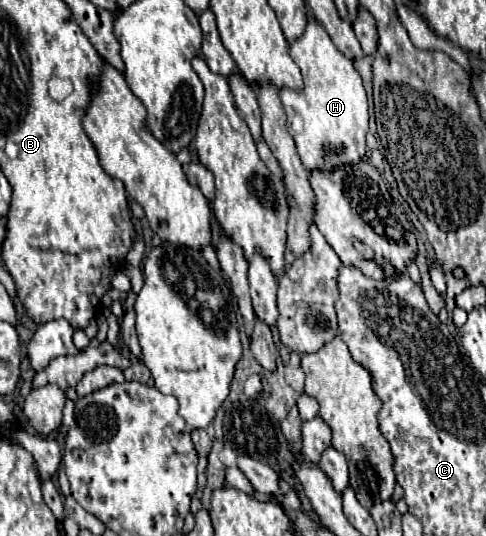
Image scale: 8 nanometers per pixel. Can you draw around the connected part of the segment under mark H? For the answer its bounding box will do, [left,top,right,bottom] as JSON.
[279,18,369,170]

